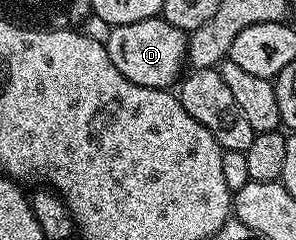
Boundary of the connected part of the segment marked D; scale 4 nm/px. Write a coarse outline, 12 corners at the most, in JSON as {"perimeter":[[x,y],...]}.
{"perimeter":[[162,17],[112,26],[109,61],[129,81],[171,89],[188,32]]}

